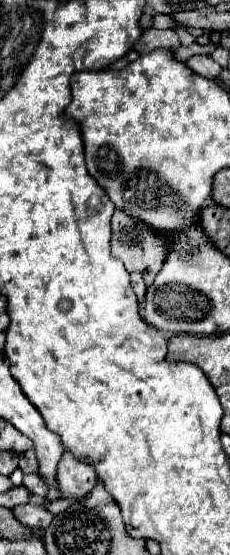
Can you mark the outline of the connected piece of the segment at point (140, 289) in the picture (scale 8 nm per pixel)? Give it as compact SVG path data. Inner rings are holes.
M132 273L132 275L130 275L130 281L132 281L132 289L134 289L136 297L138 297L138 303L142 305L144 297L146 297L146 285L144 285L144 281L142 281L140 273Z

